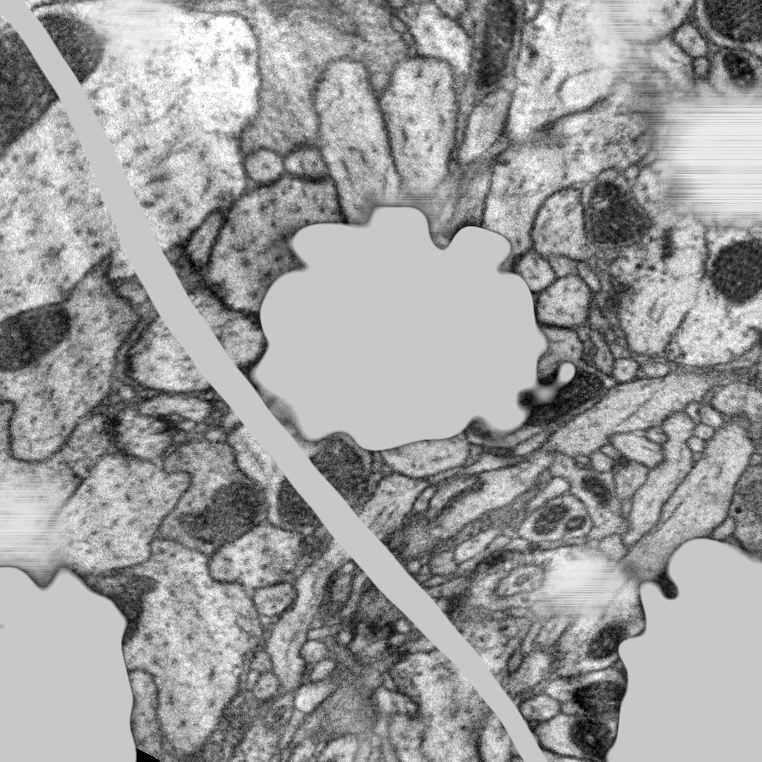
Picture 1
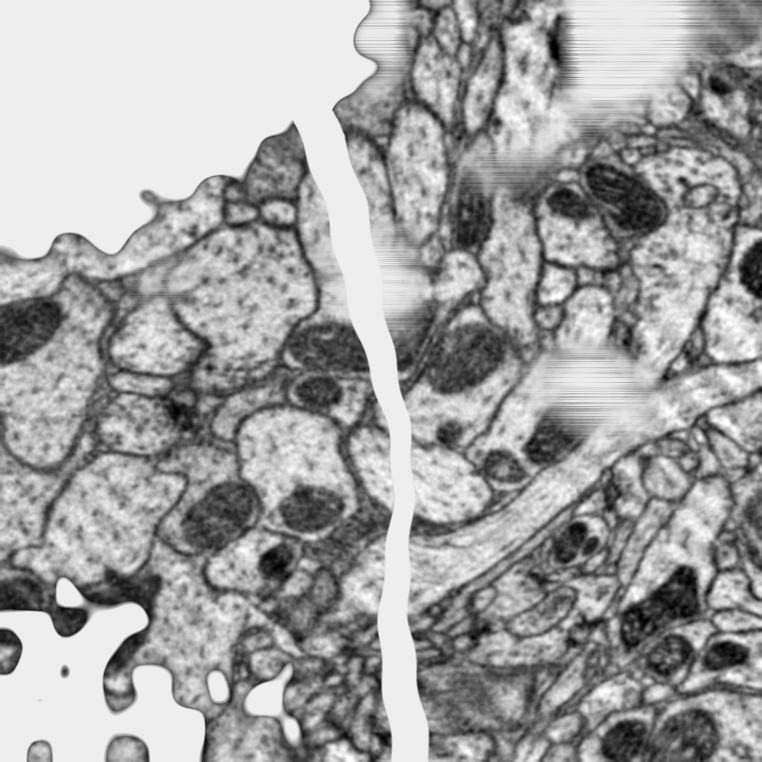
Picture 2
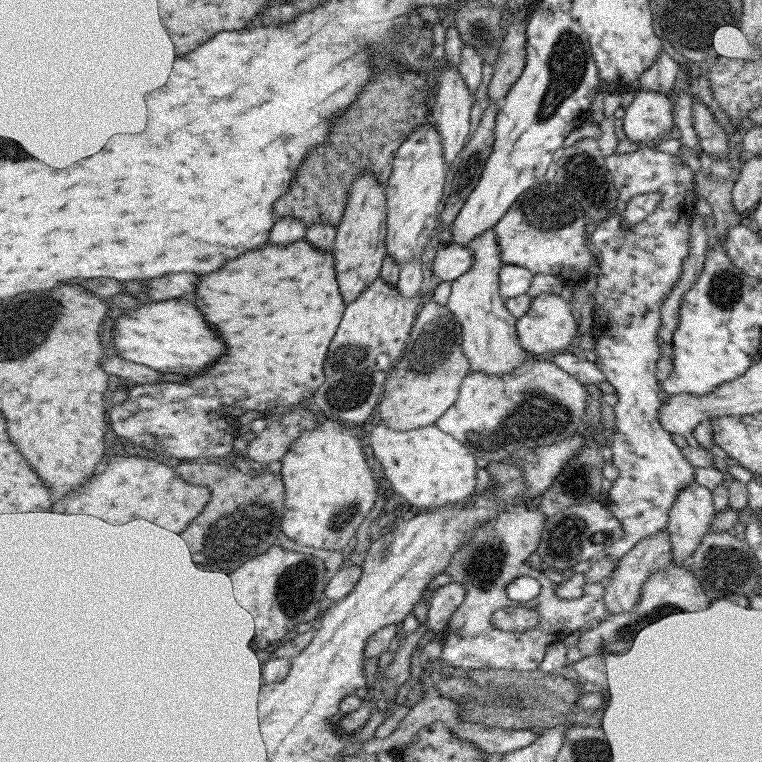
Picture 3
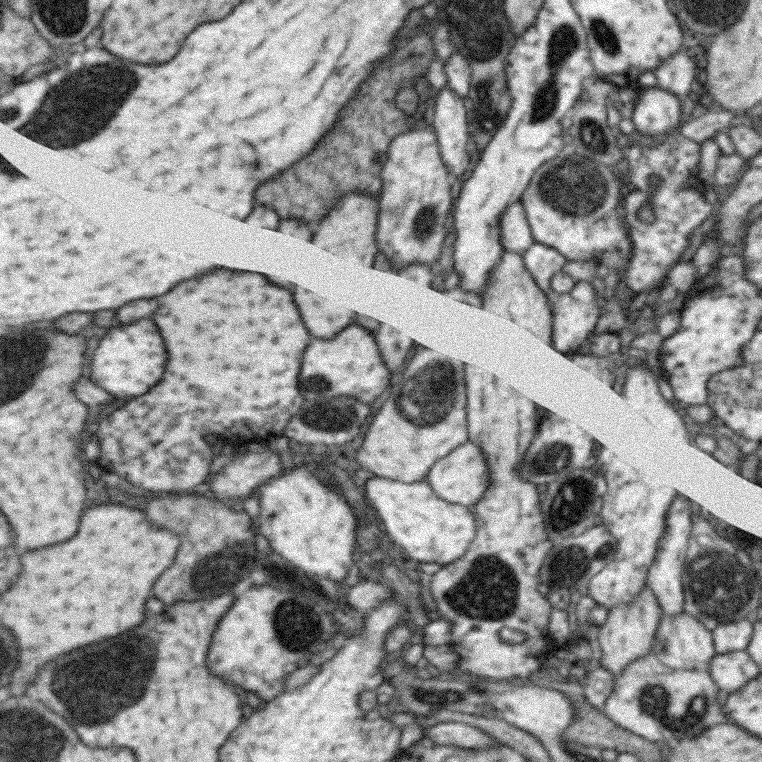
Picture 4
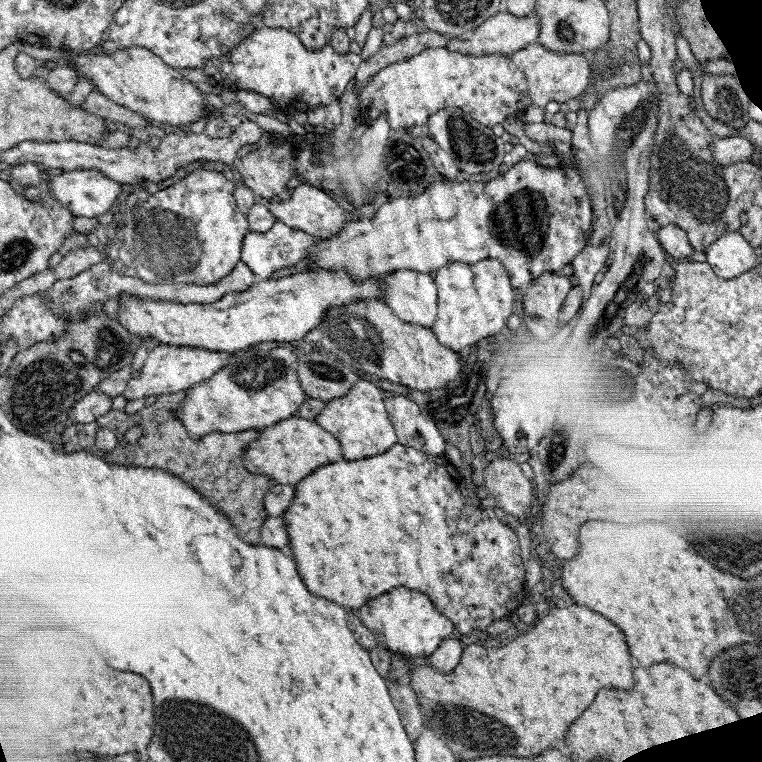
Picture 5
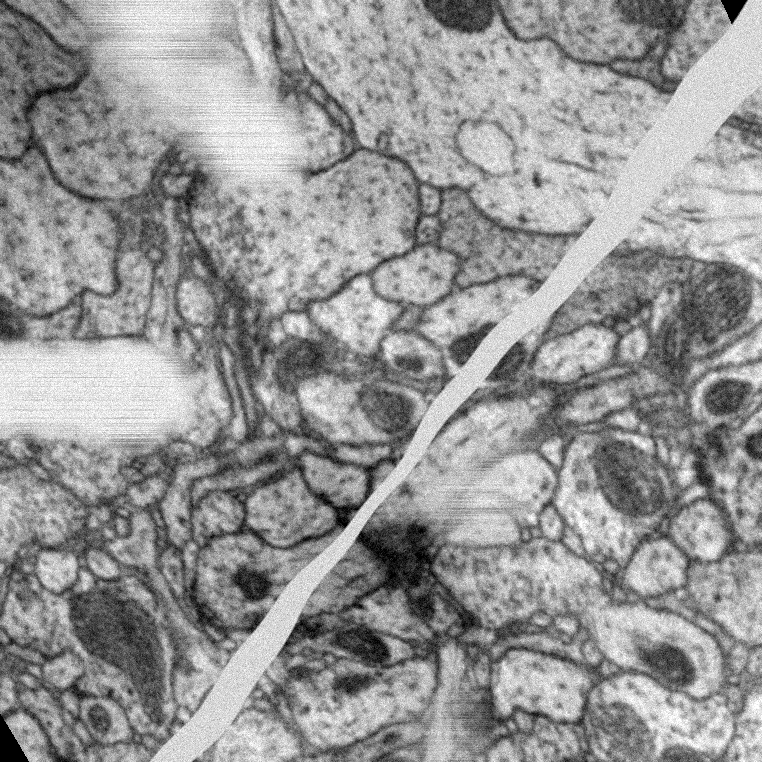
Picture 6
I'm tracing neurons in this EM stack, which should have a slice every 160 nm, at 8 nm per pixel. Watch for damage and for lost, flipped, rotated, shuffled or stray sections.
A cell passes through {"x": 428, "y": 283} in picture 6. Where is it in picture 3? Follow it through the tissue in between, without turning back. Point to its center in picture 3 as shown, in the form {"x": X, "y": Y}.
{"x": 360, "y": 245}

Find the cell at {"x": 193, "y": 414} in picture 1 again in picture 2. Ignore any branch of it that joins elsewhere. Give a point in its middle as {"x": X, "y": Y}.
{"x": 126, "y": 383}

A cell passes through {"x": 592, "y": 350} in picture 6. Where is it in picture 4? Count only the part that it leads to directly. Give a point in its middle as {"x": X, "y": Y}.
{"x": 450, "y": 115}

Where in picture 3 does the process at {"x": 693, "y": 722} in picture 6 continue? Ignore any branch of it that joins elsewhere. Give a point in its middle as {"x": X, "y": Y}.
{"x": 748, "y": 254}

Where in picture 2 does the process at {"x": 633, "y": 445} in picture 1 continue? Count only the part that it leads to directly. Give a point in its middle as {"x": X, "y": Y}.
{"x": 663, "y": 478}

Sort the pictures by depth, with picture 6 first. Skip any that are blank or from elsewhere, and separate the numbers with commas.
6, 5, 4, 3, 2, 1

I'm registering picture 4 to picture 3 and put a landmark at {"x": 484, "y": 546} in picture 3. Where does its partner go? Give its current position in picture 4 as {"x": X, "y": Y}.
{"x": 480, "y": 580}

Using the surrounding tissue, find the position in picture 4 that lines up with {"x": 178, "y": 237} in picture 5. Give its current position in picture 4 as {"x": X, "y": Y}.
{"x": 578, "y": 203}

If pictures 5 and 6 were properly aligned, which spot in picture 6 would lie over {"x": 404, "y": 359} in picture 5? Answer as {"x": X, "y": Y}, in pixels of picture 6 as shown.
{"x": 347, "y": 410}

